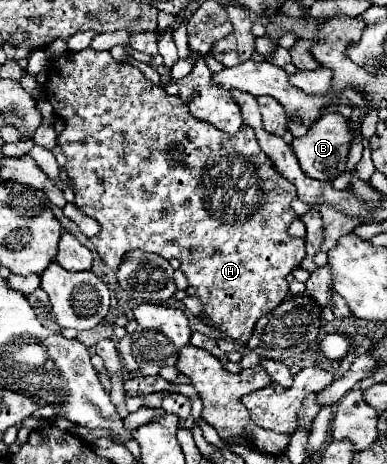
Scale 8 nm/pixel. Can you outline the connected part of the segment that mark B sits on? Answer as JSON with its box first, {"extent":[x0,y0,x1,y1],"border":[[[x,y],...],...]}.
{"extent":[292,113,354,181],"border":[[[326,113],[322,115],[306,135],[296,137],[292,141],[292,149],[298,157],[298,163],[302,167],[302,171],[312,177],[312,179],[322,179],[322,181],[332,181],[336,179],[340,173],[344,173],[346,169],[346,161],[348,161],[348,153],[350,153],[350,145],[354,141],[354,133],[350,129],[350,123],[344,115],[340,113]]]}

